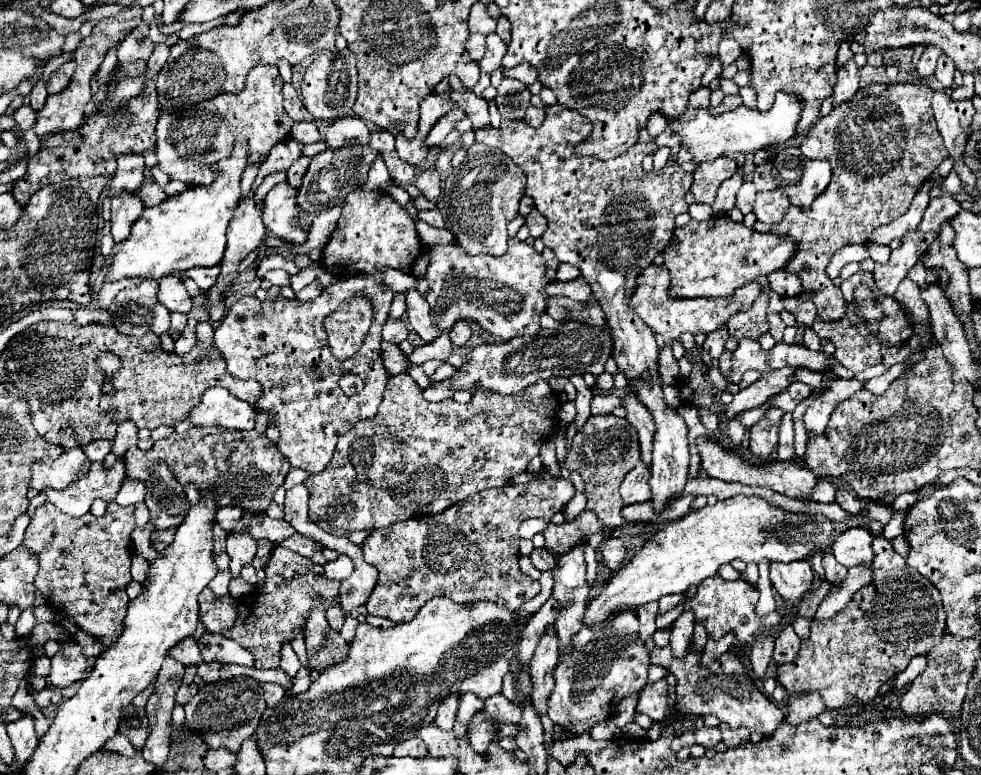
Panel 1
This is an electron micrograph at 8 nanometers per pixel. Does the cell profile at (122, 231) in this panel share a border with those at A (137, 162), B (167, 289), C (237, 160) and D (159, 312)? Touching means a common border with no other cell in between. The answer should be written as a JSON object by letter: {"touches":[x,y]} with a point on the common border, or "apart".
{"A":{"touches":[124,189]},"B":"apart","C":{"touches":[131,227]},"D":"apart"}

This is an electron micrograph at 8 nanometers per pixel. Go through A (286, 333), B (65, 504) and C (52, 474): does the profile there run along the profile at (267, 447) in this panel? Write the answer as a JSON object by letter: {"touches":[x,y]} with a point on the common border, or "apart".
{"A":{"touches":[283,455]},"B":{"touches":[124,468]},"C":"apart"}

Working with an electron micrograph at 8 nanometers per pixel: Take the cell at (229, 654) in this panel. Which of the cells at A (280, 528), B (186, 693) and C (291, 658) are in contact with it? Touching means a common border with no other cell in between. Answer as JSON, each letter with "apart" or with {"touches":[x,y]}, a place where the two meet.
{"A":"apart","B":"apart","C":"apart"}

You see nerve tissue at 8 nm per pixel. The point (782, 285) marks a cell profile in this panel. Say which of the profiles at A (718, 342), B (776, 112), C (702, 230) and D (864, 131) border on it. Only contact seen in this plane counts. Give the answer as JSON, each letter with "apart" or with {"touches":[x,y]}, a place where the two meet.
{"A":"apart","B":"apart","C":{"touches":[775,271]},"D":{"touches":[796,277]}}

